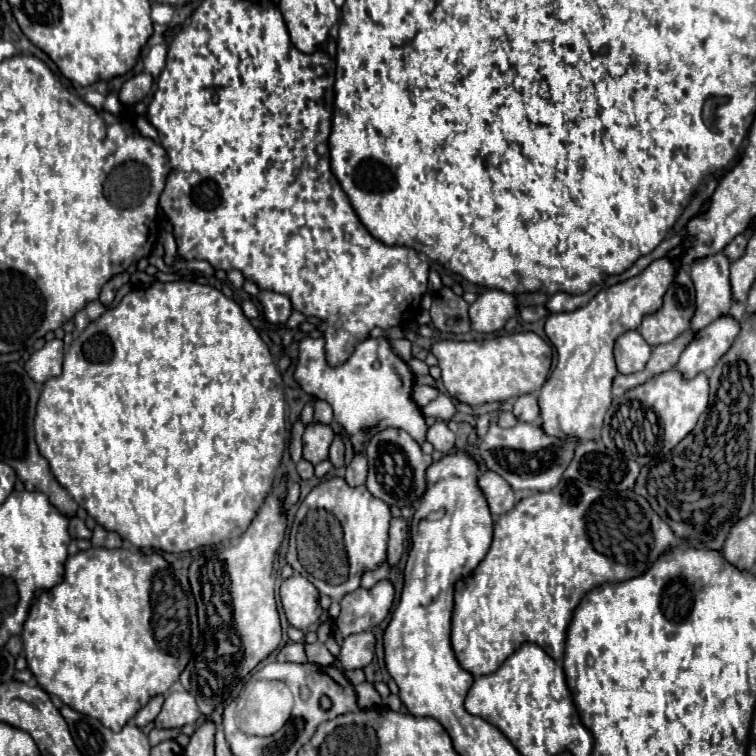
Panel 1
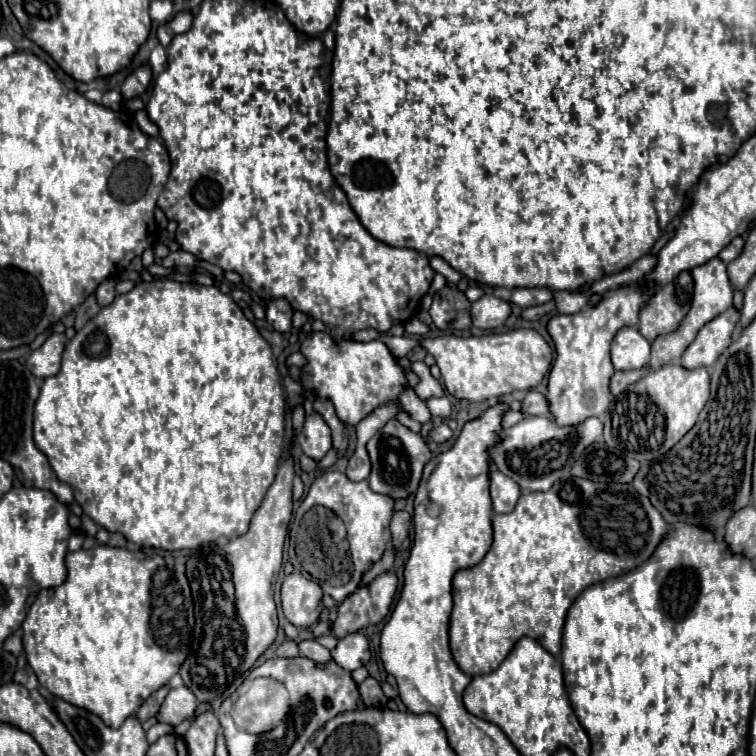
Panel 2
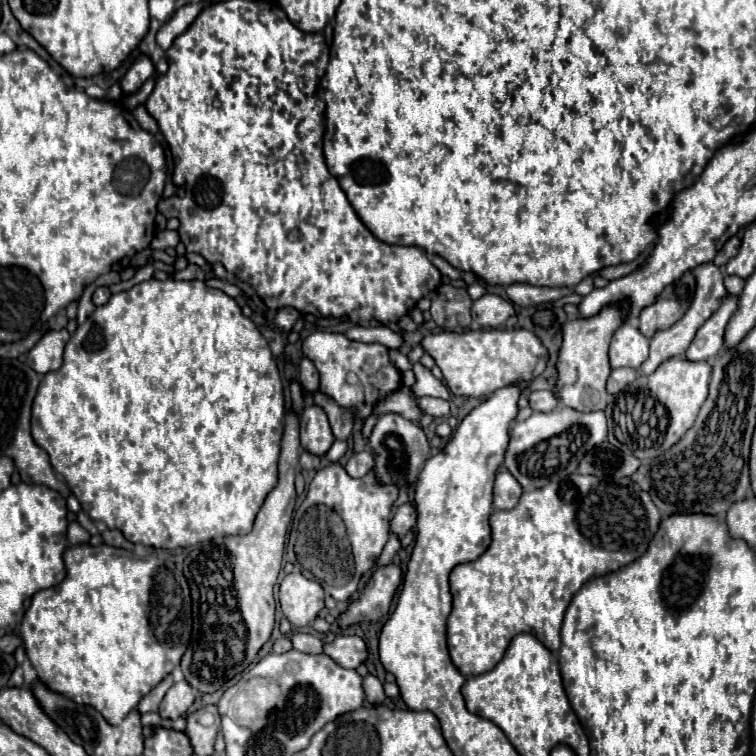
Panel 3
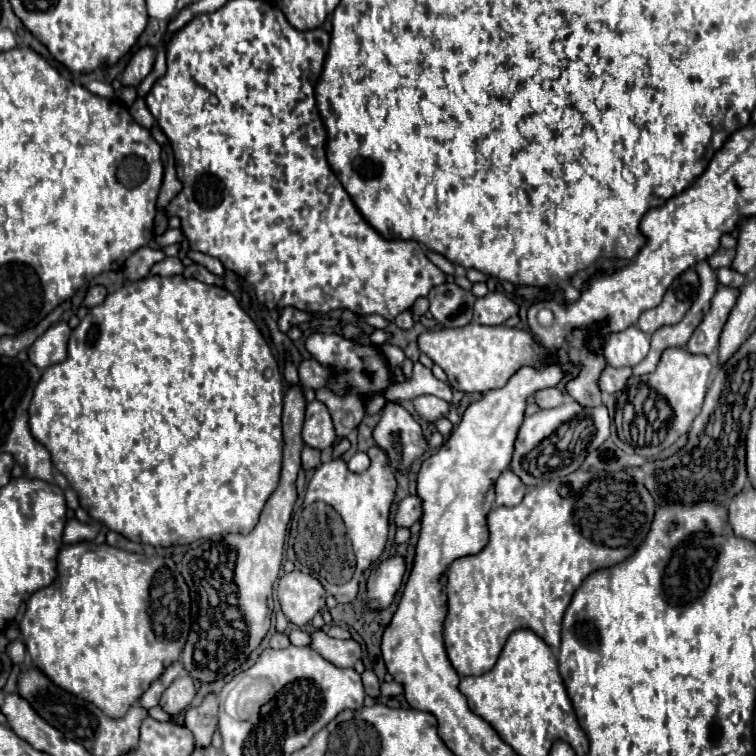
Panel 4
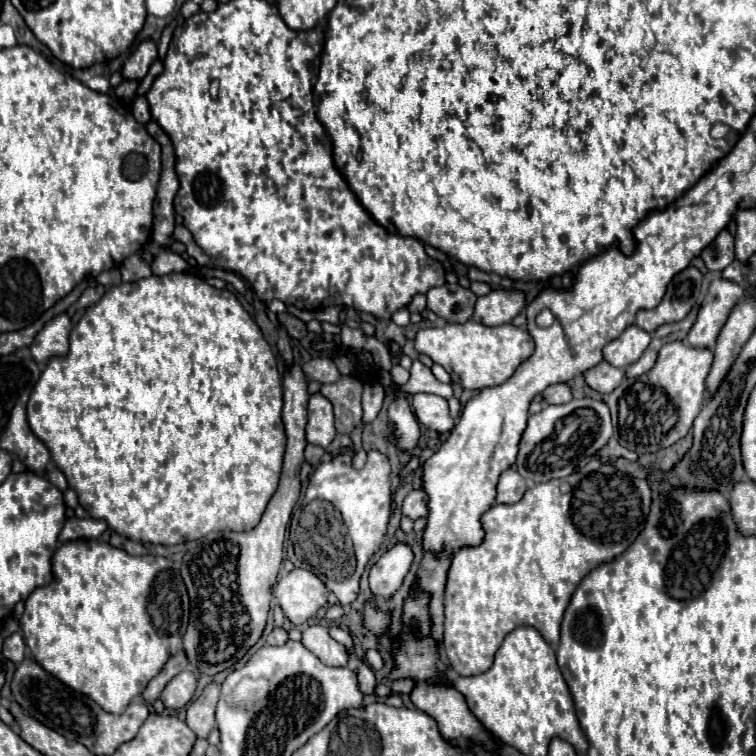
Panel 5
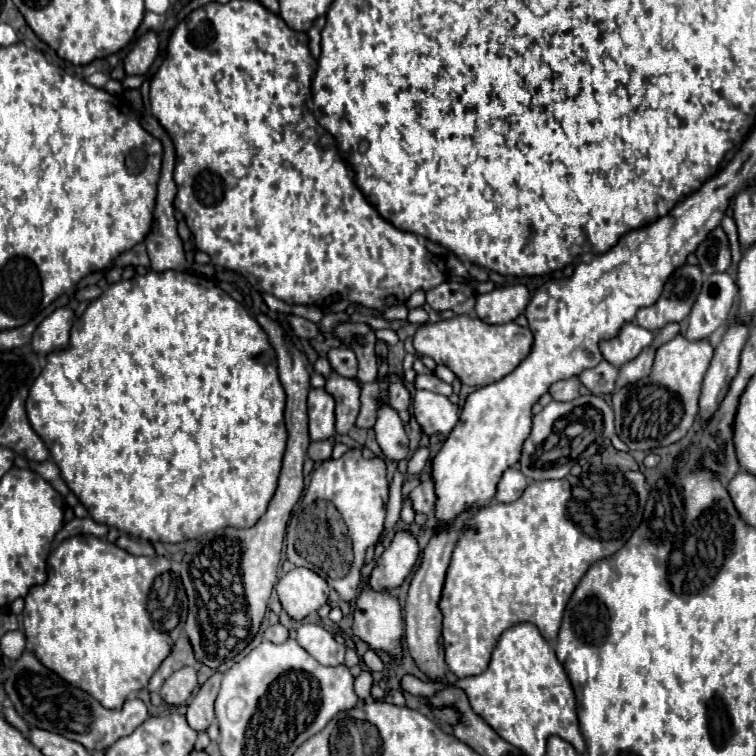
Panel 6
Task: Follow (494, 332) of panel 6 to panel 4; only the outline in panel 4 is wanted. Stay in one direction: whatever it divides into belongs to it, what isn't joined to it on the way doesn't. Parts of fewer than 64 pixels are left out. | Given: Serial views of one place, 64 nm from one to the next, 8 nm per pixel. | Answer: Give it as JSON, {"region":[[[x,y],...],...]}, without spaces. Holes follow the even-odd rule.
{"region":[[[466,324],[464,328],[442,328],[436,332],[422,332],[418,336],[418,350],[428,354],[446,376],[448,384],[460,392],[484,394],[502,388],[510,376],[522,366],[536,366],[542,360],[542,348],[534,342],[532,334],[508,326],[482,326]]]}

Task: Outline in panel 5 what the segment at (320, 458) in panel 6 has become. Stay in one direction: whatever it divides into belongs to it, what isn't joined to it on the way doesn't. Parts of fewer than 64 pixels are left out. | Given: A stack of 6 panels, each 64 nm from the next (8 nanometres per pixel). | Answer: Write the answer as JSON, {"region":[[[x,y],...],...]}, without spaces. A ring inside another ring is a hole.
{"region":[[[308,444],[306,446],[306,462],[310,462],[312,466],[316,466],[318,462],[320,462],[320,458],[322,458],[322,454],[324,454],[326,450],[324,448],[320,448],[320,446],[314,446],[314,444]]]}

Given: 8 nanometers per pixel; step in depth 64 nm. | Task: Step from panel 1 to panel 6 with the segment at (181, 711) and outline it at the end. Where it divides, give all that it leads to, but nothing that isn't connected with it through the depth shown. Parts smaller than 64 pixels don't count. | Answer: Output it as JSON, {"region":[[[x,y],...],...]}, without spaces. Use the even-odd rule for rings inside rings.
{"region":[[[192,666],[180,668],[162,684],[160,696],[162,696],[164,702],[178,706],[178,704],[182,704],[182,702],[186,702],[190,698],[196,684],[198,684],[196,682],[196,670]]]}

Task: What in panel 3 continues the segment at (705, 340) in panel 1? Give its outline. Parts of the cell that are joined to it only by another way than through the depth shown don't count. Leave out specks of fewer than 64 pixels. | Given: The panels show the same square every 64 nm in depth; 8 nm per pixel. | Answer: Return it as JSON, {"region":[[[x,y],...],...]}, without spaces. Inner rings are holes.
{"region":[[[726,294],[718,306],[718,310],[698,328],[692,344],[686,350],[686,358],[692,362],[712,360],[724,346],[724,330],[734,310],[738,308],[738,298]]]}

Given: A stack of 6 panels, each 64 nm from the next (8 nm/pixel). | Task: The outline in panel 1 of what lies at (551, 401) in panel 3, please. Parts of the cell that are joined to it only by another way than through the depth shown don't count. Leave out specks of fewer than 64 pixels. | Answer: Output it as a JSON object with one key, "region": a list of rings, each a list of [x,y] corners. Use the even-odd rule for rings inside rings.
{"region":[[[524,394],[524,396],[516,398],[514,414],[518,416],[518,420],[524,420],[524,422],[538,422],[538,420],[540,420],[538,398],[536,398],[534,394]]]}

